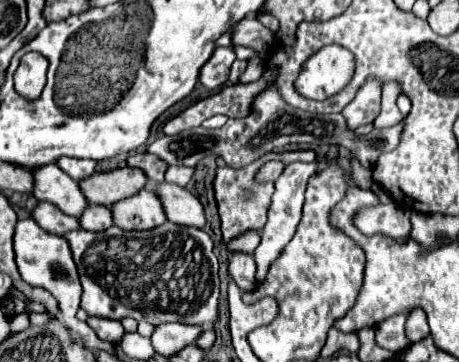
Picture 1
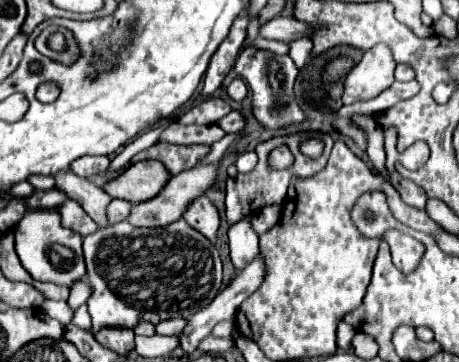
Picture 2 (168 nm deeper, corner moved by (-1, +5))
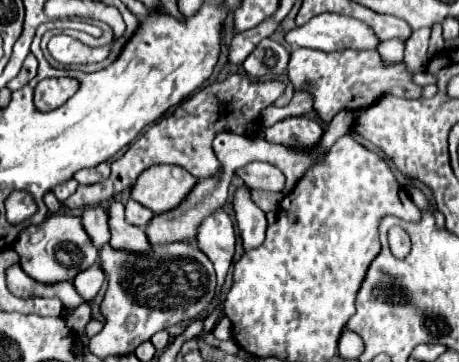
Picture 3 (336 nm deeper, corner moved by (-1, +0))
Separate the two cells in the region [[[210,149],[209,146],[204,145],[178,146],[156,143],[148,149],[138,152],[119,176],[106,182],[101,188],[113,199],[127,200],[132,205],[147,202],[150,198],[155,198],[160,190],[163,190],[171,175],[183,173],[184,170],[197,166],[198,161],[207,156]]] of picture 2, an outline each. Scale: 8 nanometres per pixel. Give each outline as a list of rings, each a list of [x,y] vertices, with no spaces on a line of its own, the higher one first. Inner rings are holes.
[[[156,143],[154,146],[142,152],[138,152],[132,159],[131,163],[141,162],[143,160],[158,160],[167,167],[169,175],[183,173],[184,170],[192,169],[197,166],[198,161],[207,156],[209,146],[193,145],[178,146],[167,143]]]
[[[152,159],[143,160],[130,163],[119,176],[101,188],[113,199],[127,200],[133,205],[155,198],[167,185],[169,177],[163,163]]]

